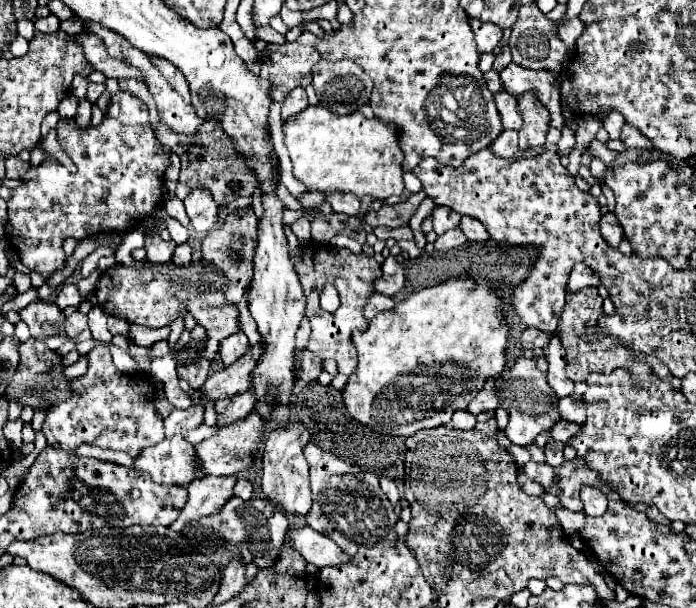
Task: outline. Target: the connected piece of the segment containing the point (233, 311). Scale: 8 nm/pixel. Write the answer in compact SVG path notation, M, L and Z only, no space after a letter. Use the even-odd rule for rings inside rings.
M178 291L176 293L182 301L186 301L186 307L190 313L196 317L196 321L206 329L208 341L206 341L206 359L214 359L218 353L218 343L236 333L240 329L238 321L238 309L234 303L228 303L222 293L218 291L206 291L206 293L186 293Z

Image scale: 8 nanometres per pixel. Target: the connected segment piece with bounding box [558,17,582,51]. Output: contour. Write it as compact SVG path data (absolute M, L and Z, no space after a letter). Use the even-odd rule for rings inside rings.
M576 17L576 19L568 21L566 25L562 25L562 27L558 29L558 33L560 33L560 39L564 39L566 49L572 51L572 49L576 47L576 39L578 39L580 33L582 33L582 21Z

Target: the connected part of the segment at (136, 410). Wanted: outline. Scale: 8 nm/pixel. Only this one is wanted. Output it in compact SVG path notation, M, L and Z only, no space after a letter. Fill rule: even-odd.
M104 345L94 347L86 359L86 373L70 383L72 397L66 401L54 401L46 411L42 431L48 439L48 445L62 447L66 451L72 451L80 445L96 445L138 457L140 449L160 443L164 439L164 427L162 417L156 415L154 409L156 385L152 377L142 371L118 371L112 363L110 351Z

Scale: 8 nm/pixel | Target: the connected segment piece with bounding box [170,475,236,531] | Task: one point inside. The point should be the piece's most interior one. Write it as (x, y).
(205, 497)

